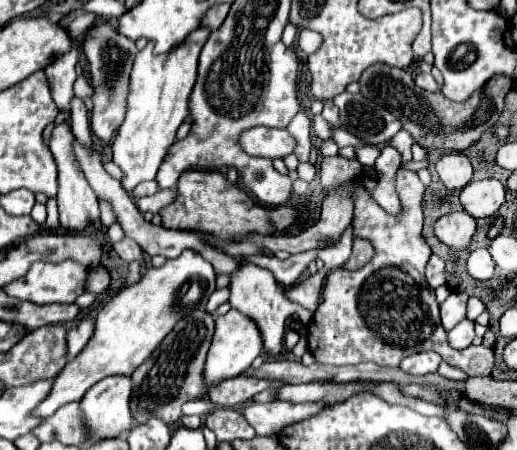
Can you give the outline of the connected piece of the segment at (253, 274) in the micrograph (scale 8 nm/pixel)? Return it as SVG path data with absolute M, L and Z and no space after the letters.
M244 263L238 271L232 273L232 277L230 277L230 305L234 309L238 309L240 313L244 313L246 317L250 317L258 325L264 353L270 357L278 357L284 351L284 333L286 333L286 321L290 315L300 317L304 323L308 323L312 317L310 311L306 311L298 303L292 303L284 295L282 287L278 285L278 281L274 279L274 275L270 271L260 269L252 263Z

